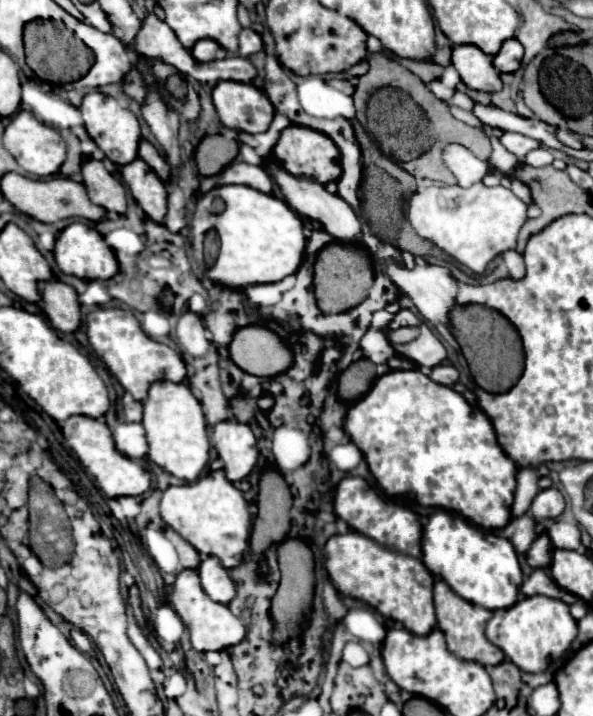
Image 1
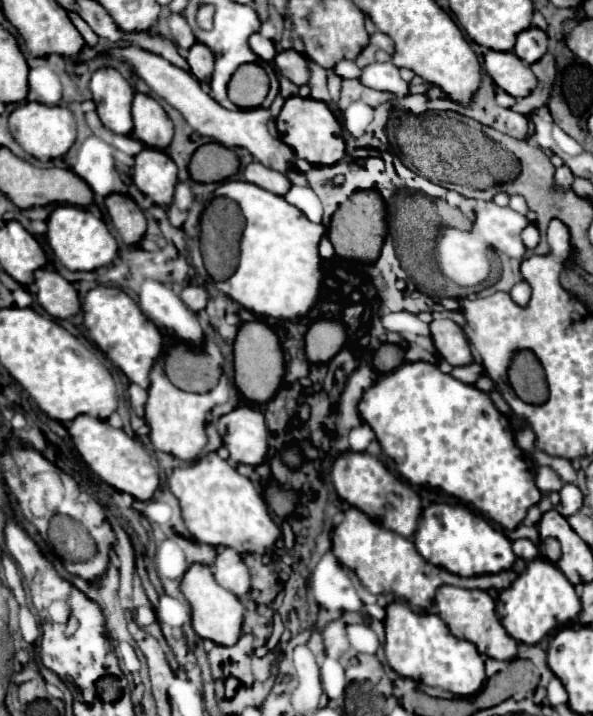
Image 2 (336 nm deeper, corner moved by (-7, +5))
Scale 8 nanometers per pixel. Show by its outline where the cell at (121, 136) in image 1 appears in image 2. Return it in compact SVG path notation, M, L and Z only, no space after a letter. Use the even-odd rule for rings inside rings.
M99 68L95 70L89 88L97 104L101 122L117 134L131 134L133 88L129 86L129 82L115 68Z

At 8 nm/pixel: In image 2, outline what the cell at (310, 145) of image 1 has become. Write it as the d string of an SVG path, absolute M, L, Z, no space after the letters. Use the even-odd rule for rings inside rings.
M301 96L287 98L281 108L281 114L277 116L277 130L281 134L281 140L287 142L287 146L291 146L291 150L299 158L307 160L313 166L331 166L345 156L341 126L325 102Z

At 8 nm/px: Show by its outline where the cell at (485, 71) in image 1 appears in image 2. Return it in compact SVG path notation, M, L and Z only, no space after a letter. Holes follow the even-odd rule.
M489 50L485 54L485 70L499 88L515 98L527 96L537 86L531 68L511 52Z

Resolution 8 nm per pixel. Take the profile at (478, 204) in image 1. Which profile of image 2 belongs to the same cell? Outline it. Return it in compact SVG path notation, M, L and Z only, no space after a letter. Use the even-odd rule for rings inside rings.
M489 202L487 210L477 212L477 220L473 222L473 232L463 232L455 228L441 228L441 234L437 238L437 258L441 272L457 282L459 286L475 286L481 284L489 274L489 262L485 258L487 248L503 248L507 256L511 258L523 258L525 256L525 244L521 240L521 232L527 226L525 216L517 214L509 206L499 208L493 202Z

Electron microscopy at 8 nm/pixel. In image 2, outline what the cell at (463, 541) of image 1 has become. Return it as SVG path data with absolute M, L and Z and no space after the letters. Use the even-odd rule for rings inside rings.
M431 504L425 508L413 534L413 544L427 562L447 568L457 576L499 574L503 570L511 570L515 562L507 536L495 530L481 514L471 512L471 508L463 504Z

